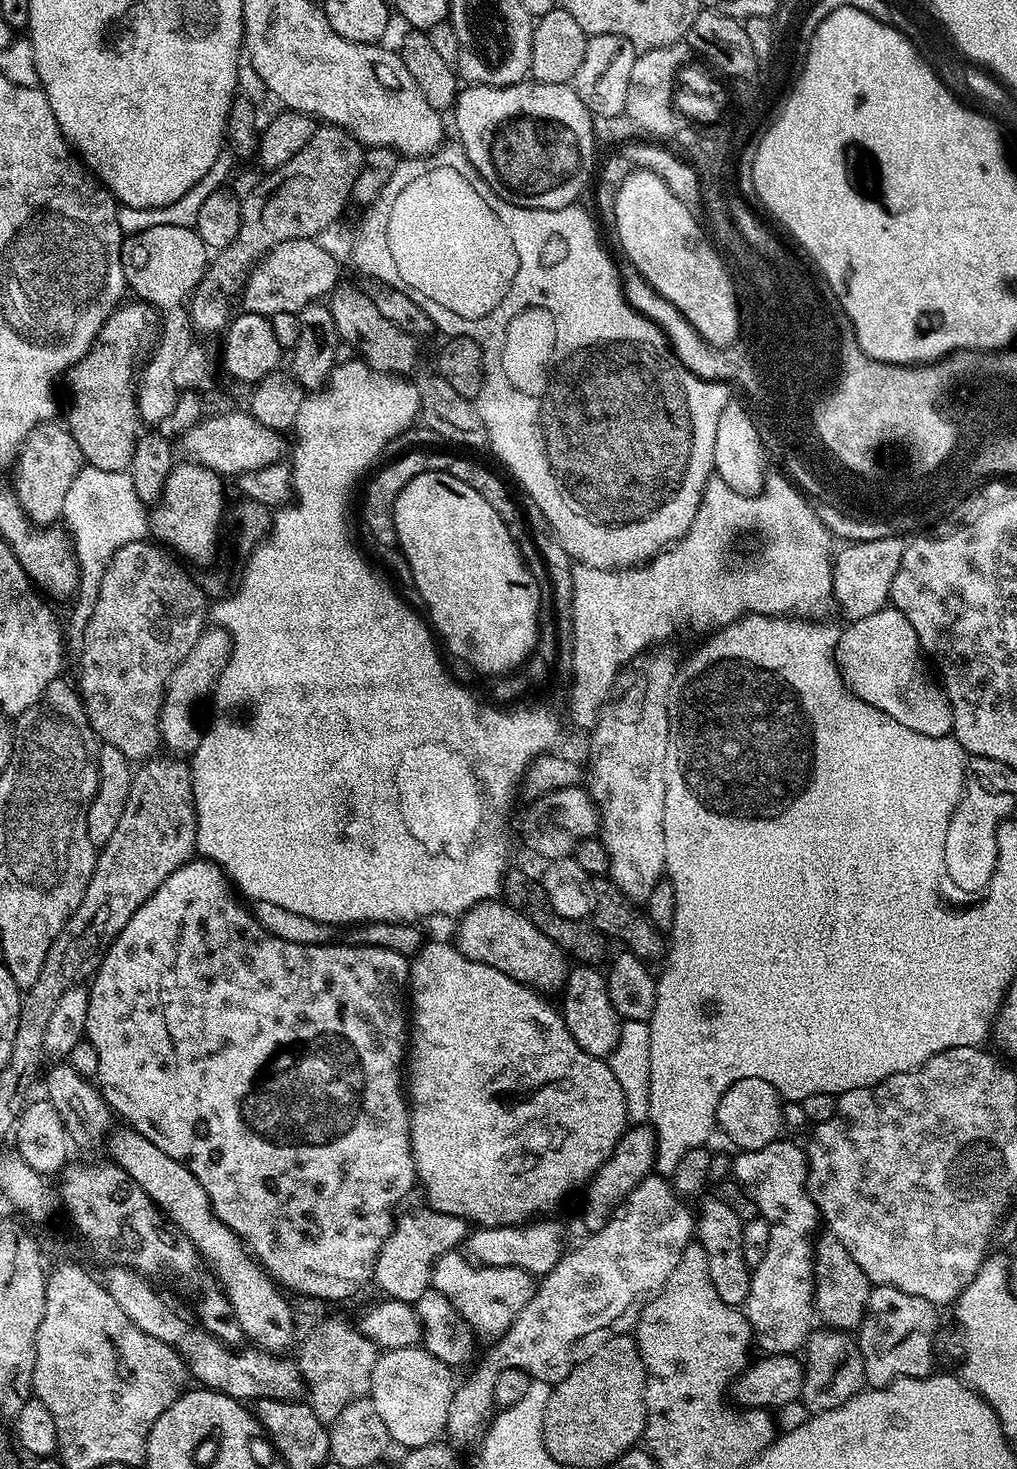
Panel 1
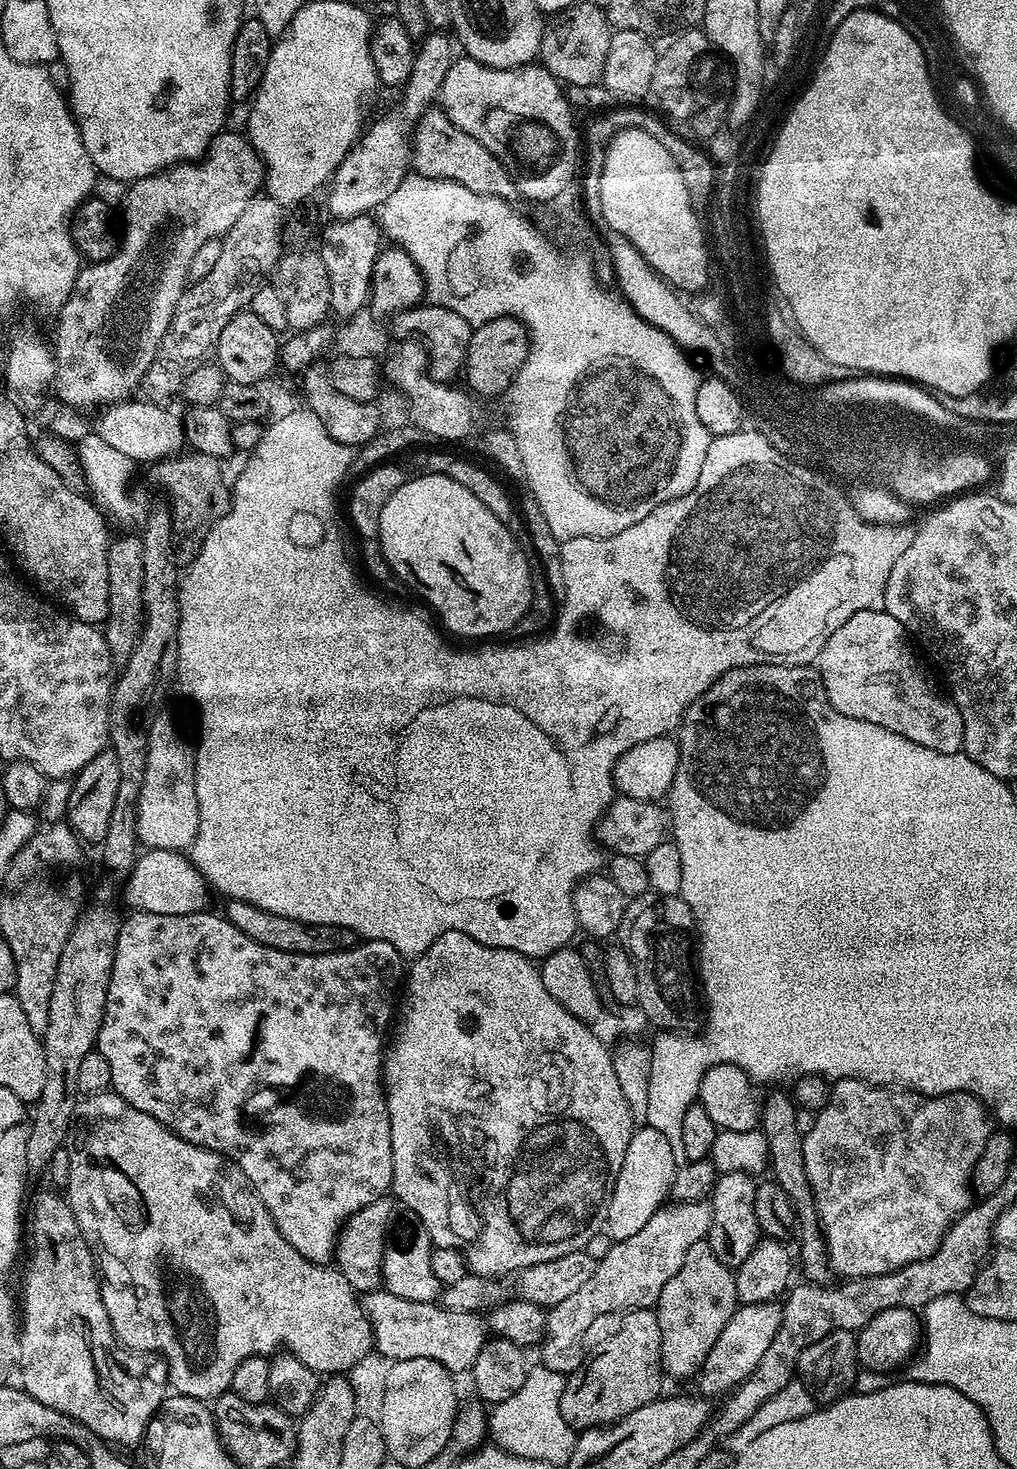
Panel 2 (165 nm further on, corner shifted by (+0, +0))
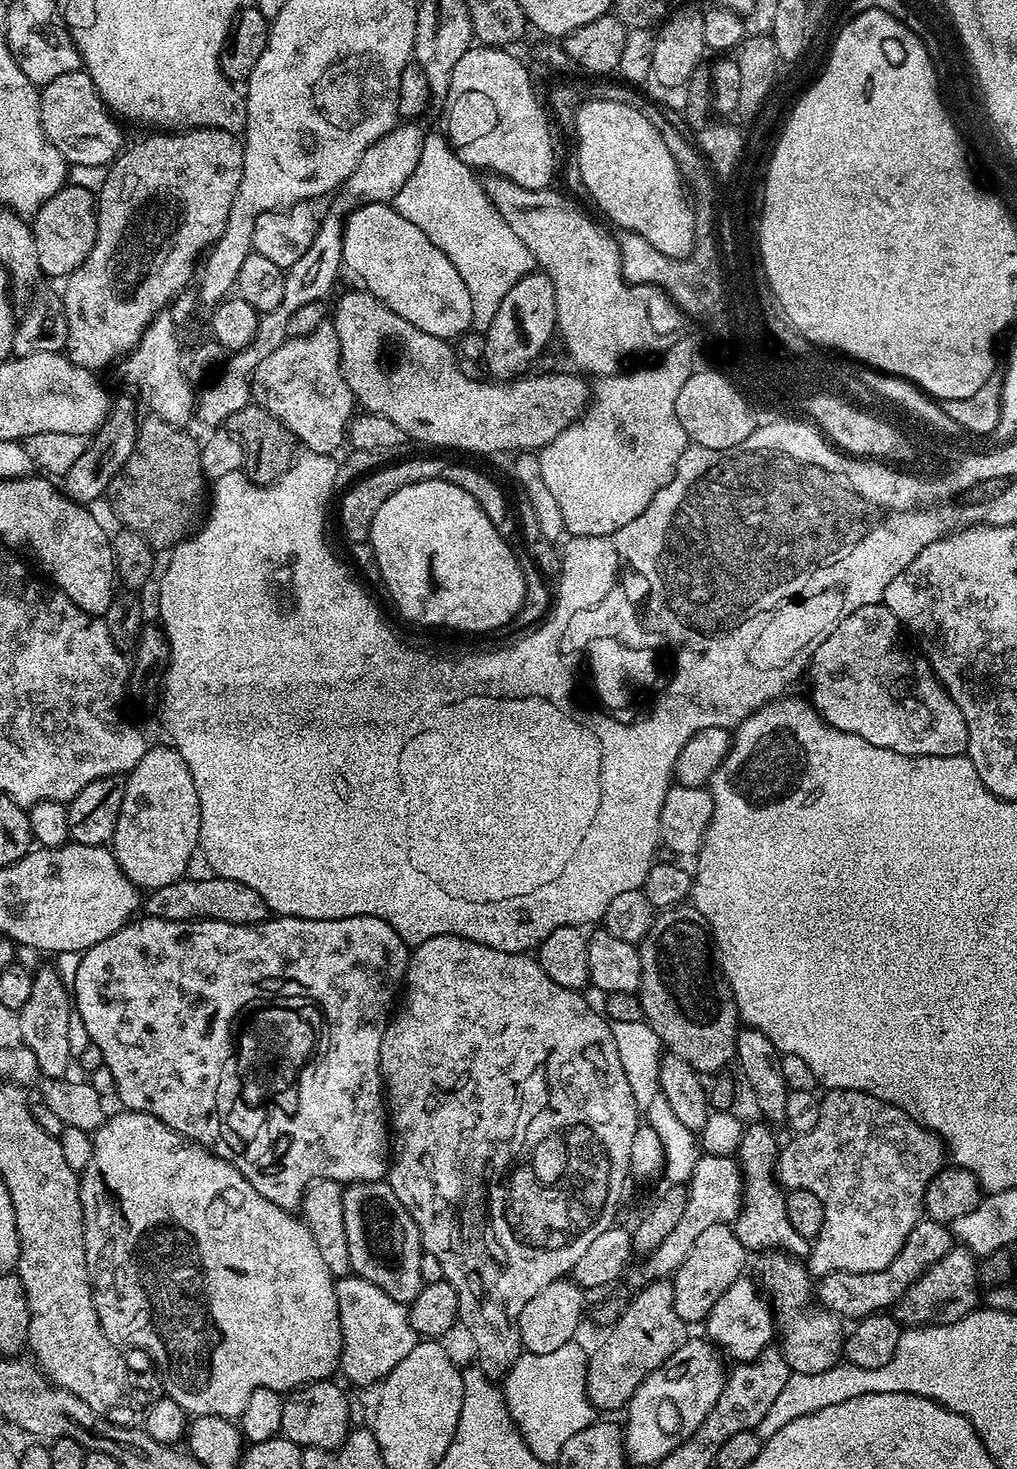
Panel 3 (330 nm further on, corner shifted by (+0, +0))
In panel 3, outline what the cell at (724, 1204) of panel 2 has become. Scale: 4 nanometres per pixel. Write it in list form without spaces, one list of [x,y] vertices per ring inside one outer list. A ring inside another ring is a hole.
[[[767,1122],[760,1124],[749,1123],[742,1134],[740,1147],[734,1156],[740,1165],[740,1174],[744,1177],[744,1191],[740,1212],[735,1220],[731,1221],[734,1234],[738,1242],[752,1254],[763,1254],[769,1250],[788,1253],[797,1258],[807,1257],[810,1251],[809,1237],[798,1234],[794,1226],[790,1226],[790,1218],[786,1218],[785,1193],[778,1183],[776,1175],[776,1157],[778,1143],[773,1125]]]

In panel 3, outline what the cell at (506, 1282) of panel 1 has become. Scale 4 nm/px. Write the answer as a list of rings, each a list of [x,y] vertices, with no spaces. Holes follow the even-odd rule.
[[[360,1180],[357,1184],[347,1185],[343,1194],[342,1222],[346,1226],[346,1246],[350,1250],[351,1271],[374,1282],[378,1290],[386,1290],[386,1294],[390,1294],[390,1298],[394,1298],[399,1304],[411,1304],[425,1285],[419,1269],[422,1245],[414,1218],[410,1218],[406,1206],[398,1202],[398,1194],[394,1194],[392,1187],[384,1180]]]

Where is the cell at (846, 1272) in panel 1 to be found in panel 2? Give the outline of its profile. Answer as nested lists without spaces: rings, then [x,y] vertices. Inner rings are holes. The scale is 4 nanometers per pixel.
[[[772,1090],[759,1109],[758,1127],[768,1143],[768,1168],[777,1184],[786,1190],[796,1208],[796,1230],[794,1241],[800,1247],[798,1268],[804,1271],[803,1279],[814,1284],[826,1284],[833,1279],[832,1263],[828,1261],[828,1244],[824,1241],[824,1230],[820,1227],[820,1215],[816,1213],[816,1199],[806,1178],[804,1165],[804,1132],[800,1128],[798,1109],[789,1093]]]

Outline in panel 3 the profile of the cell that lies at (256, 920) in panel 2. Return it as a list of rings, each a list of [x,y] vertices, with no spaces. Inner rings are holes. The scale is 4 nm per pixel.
[[[213,875],[212,880],[188,880],[181,878],[170,882],[170,886],[151,889],[143,901],[145,913],[163,920],[217,920],[231,924],[260,924],[269,919],[270,909],[267,902],[246,886],[246,882],[234,882],[234,878]]]

